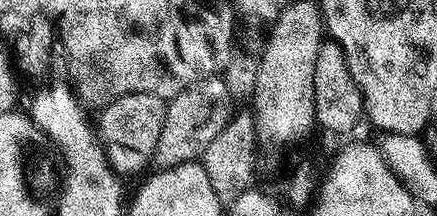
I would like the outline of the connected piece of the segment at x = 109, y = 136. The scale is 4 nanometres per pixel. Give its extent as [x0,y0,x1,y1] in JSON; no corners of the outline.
[97,92,167,176]

